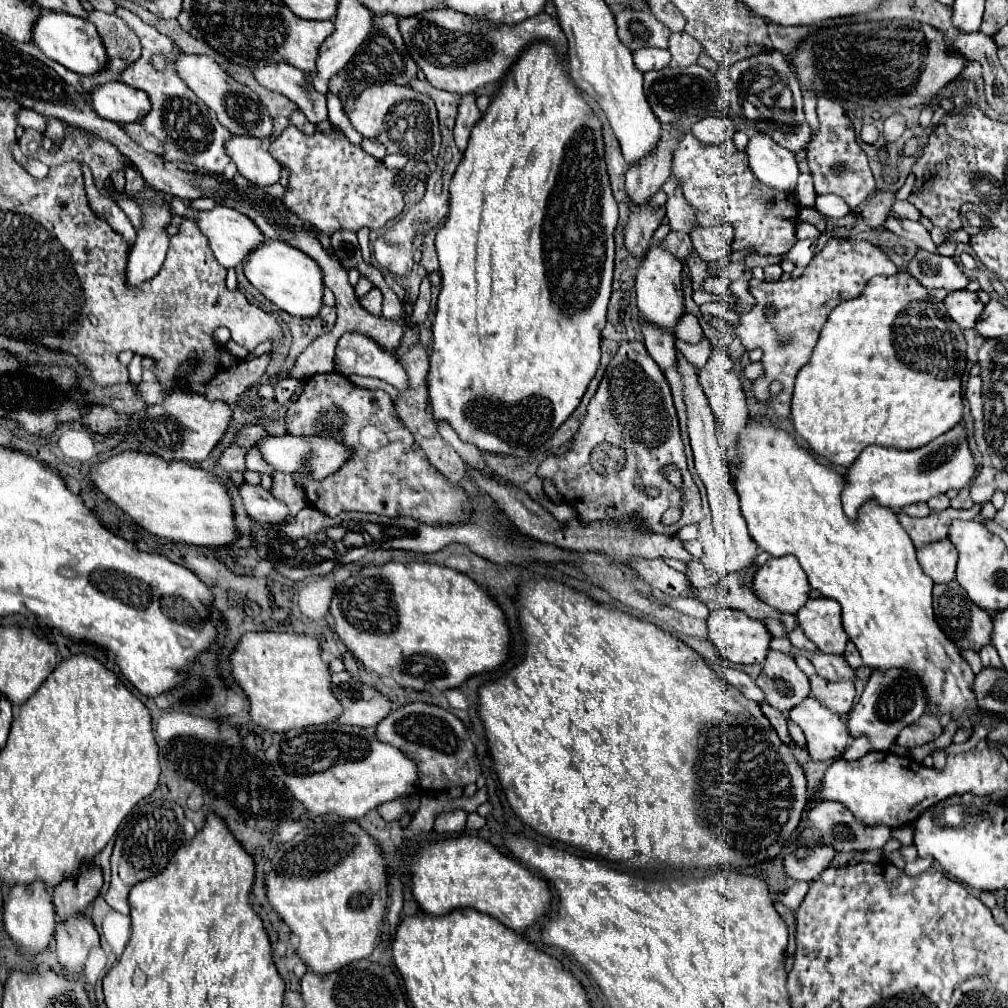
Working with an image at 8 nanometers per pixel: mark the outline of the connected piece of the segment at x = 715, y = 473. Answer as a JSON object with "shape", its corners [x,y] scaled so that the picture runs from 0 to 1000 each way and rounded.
{"shape":[[[673,352],[673,370],[677,370],[677,376],[679,376],[679,396],[683,402],[683,432],[685,432],[685,441],[688,447],[690,467],[692,467],[696,479],[700,483],[700,489],[702,489],[702,499],[704,499],[706,513],[708,513],[708,525],[718,539],[718,566],[720,568],[738,566],[742,561],[746,561],[750,547],[752,547],[752,541],[742,531],[740,517],[734,509],[732,491],[730,491],[726,477],[724,477],[724,465],[720,459],[720,451],[714,447],[710,434],[708,434],[710,418],[708,418],[706,406],[702,402],[702,396],[692,382],[692,370],[677,352]]]}

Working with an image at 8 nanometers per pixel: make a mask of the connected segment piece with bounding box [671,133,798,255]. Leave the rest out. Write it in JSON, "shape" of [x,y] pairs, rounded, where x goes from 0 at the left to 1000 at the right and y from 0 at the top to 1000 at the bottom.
{"shape":[[[679,132],[675,134],[675,140],[667,152],[666,171],[673,178],[681,199],[692,207],[694,225],[706,225],[714,221],[728,223],[728,249],[742,249],[742,253],[778,253],[788,243],[788,225],[792,213],[788,193],[780,193],[756,184],[740,164],[740,156],[730,150],[728,140],[718,140],[716,144],[696,144],[687,132]]]}

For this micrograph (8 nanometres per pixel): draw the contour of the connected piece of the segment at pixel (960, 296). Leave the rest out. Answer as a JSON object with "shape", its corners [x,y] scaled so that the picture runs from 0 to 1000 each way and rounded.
{"shape":[[[952,287],[952,289],[942,289],[937,297],[937,305],[940,309],[940,313],[956,326],[966,326],[968,316],[972,314],[976,301],[970,297],[968,291],[960,289],[960,287]]]}

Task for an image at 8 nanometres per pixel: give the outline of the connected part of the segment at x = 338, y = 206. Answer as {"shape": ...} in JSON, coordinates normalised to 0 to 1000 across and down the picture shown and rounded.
{"shape":[[[286,124],[268,142],[266,150],[288,168],[288,178],[278,201],[325,235],[339,227],[351,227],[351,231],[359,225],[377,229],[385,219],[397,213],[401,205],[401,186],[391,184],[395,170],[383,168],[379,160],[359,150],[359,146],[349,144],[339,132],[313,132],[306,136],[292,124]]]}

